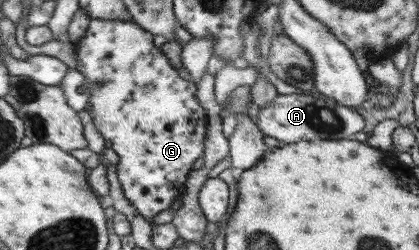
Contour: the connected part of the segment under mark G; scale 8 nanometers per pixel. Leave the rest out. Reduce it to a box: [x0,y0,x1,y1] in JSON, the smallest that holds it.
[75,19,208,222]

